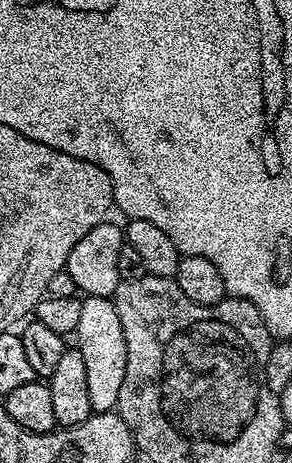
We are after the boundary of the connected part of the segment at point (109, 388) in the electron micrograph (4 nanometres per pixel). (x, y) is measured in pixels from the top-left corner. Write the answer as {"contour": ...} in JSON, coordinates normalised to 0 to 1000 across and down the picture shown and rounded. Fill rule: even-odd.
{"contour":[[[305,644],[281,650],[281,683],[267,683],[257,745],[281,760],[295,786],[295,832],[308,844],[308,873],[336,894],[394,888],[404,847],[432,812],[432,726],[418,717],[418,691],[404,691],[397,657],[384,644]]]}

